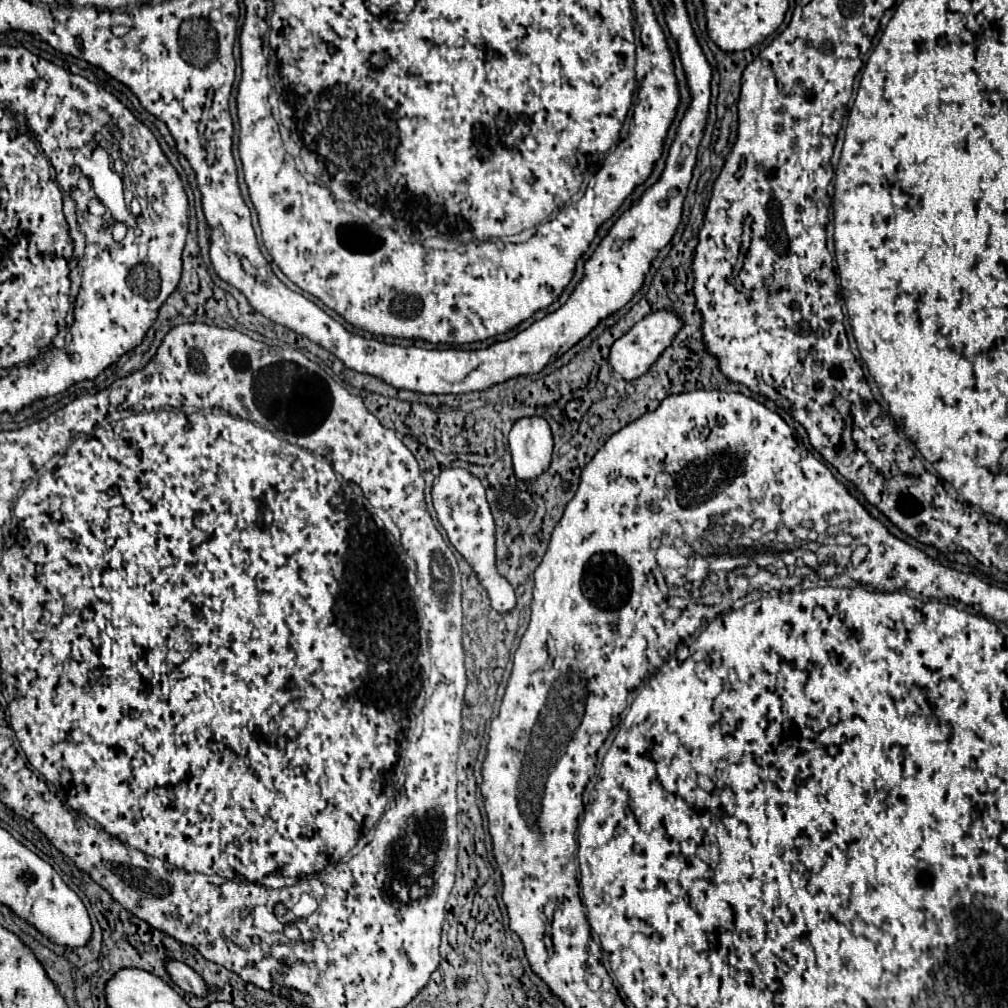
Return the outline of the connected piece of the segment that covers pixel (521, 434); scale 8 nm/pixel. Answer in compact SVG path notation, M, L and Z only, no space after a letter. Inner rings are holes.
M519 419L509 433L509 449L513 455L515 477L533 481L549 469L553 453L553 437L545 419Z

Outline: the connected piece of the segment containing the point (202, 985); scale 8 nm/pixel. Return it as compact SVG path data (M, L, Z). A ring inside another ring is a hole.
M167 961L167 971L173 979L173 983L177 987L181 987L187 993L193 993L195 997L207 997L209 989L207 983L187 965L183 965L181 961Z

